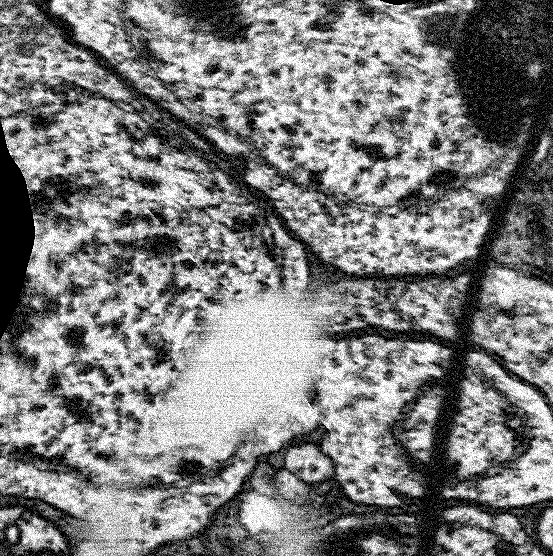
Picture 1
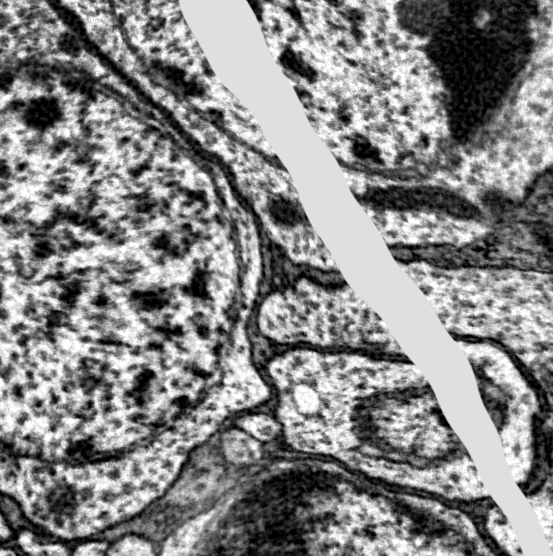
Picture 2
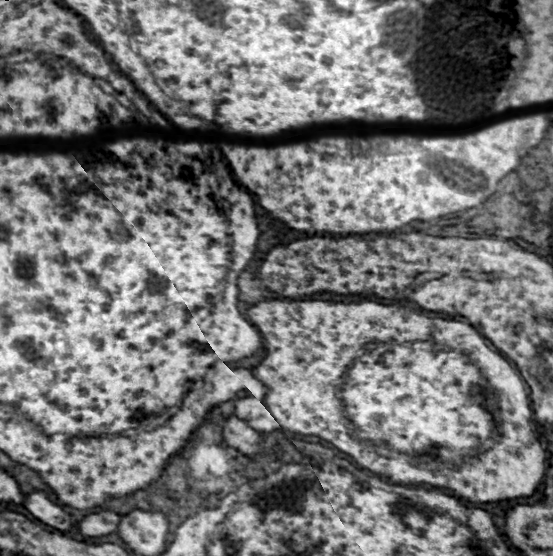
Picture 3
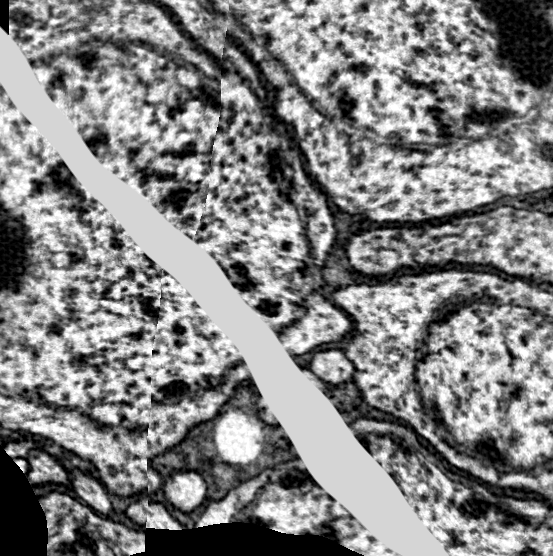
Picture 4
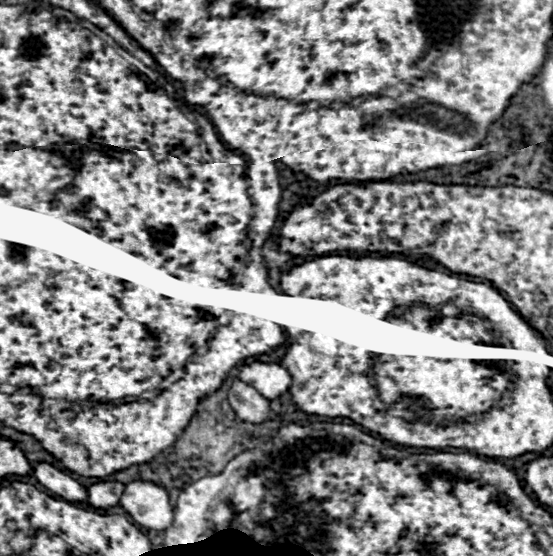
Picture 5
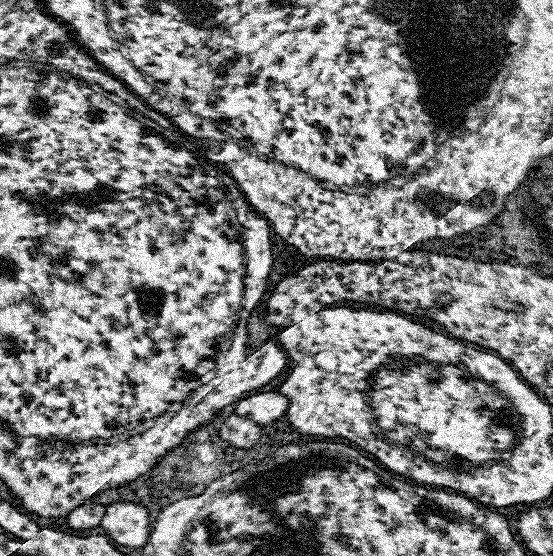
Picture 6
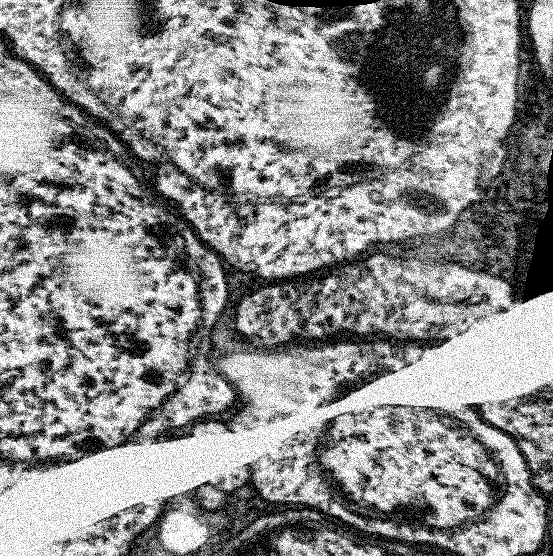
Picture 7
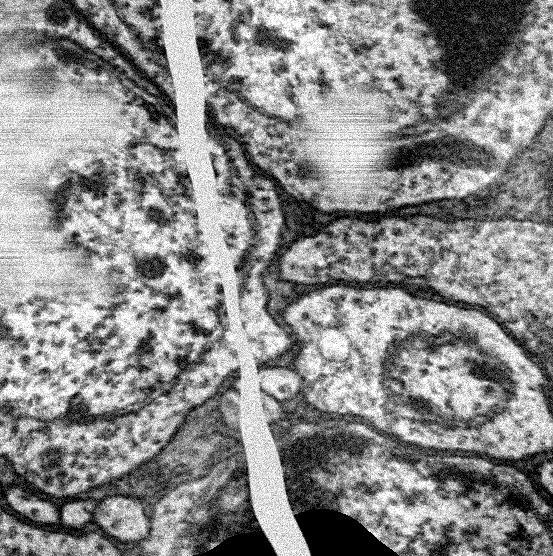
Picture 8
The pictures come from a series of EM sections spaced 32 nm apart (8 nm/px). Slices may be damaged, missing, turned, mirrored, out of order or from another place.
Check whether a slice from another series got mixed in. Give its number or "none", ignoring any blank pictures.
none

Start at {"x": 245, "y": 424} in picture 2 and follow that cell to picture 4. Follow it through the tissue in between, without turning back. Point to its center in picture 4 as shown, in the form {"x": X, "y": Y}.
{"x": 335, "y": 368}

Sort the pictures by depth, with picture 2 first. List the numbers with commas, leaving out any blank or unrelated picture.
2, 8, 5, 6, 3, 1, 7, 4

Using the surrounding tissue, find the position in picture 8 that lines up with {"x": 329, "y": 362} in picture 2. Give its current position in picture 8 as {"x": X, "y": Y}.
{"x": 365, "y": 301}

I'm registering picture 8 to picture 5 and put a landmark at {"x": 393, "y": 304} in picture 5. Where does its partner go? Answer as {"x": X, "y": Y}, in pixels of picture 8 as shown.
{"x": 393, "y": 331}

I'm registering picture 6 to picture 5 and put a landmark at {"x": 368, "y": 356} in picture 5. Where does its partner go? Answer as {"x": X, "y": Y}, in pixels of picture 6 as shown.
{"x": 370, "y": 379}

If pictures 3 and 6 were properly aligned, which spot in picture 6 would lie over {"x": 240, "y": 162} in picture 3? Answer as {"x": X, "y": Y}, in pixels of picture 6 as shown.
{"x": 255, "y": 191}

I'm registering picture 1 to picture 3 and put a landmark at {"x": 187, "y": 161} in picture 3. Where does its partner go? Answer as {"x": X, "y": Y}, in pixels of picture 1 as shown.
{"x": 240, "y": 217}

